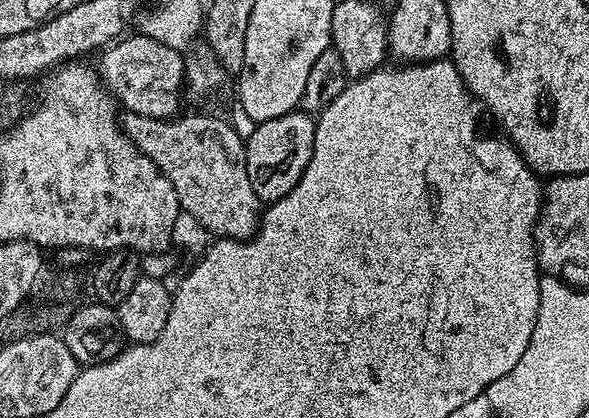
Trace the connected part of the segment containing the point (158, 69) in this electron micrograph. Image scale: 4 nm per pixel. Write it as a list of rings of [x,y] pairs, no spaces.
[[[129,35],[112,42],[102,52],[103,60],[97,63],[102,82],[124,112],[132,111],[154,119],[178,116],[179,98],[185,95],[184,56],[148,35]]]

